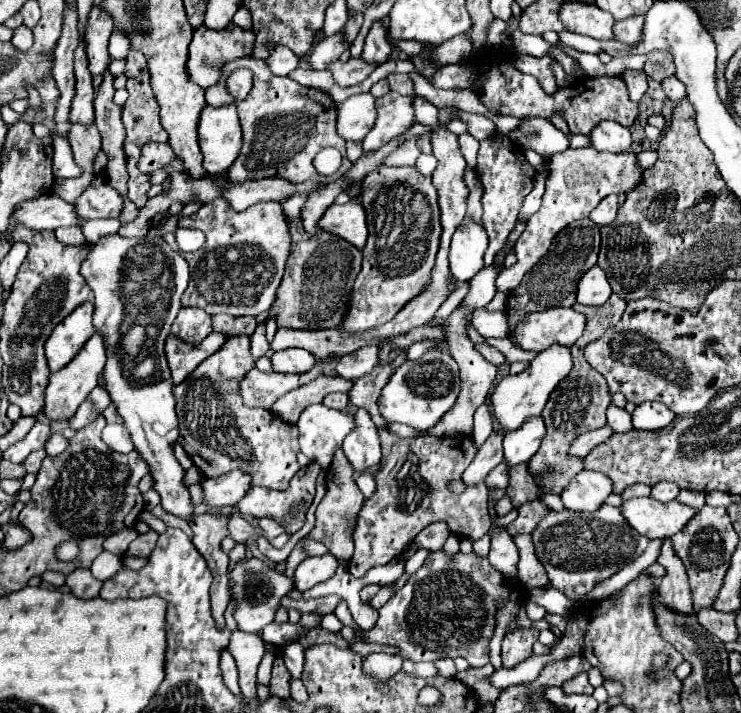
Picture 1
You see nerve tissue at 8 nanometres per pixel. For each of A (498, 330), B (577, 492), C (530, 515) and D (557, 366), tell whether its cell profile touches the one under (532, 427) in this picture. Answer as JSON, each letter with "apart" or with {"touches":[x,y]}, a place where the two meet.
{"A":"apart","B":"apart","C":"apart","D":{"touches":[523,423]}}

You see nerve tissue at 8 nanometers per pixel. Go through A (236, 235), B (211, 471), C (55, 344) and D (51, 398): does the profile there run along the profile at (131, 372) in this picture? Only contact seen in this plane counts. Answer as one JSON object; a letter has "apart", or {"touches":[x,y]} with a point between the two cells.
{"A":{"touches":[189,277]},"B":{"touches":[176,412]},"C":{"touches":[92,318]},"D":{"touches":[105,348]}}

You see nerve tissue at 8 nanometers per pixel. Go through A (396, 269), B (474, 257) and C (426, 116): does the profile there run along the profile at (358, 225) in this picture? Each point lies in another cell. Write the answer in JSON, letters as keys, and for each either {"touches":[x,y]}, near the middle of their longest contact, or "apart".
{"A":{"touches":[365,220]},"B":"apart","C":"apart"}

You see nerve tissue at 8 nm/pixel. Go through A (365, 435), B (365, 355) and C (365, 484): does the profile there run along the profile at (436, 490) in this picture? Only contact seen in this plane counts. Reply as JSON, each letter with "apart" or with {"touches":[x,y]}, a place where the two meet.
{"A":{"touches":[376,429]},"B":{"touches":[366,374]},"C":{"touches":[375,484]}}

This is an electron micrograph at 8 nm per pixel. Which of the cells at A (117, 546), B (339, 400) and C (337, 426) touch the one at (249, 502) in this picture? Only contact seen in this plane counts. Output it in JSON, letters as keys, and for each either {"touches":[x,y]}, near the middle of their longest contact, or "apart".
{"A":"apart","B":"apart","C":{"touches":[318,465]}}

